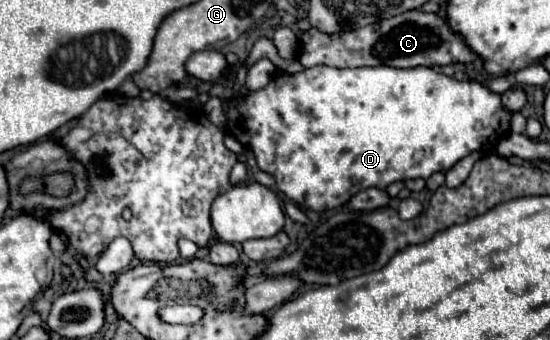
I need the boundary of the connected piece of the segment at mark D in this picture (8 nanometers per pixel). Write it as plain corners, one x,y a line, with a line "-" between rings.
313,66
313,68
305,68
303,72
295,72
295,74
273,74
271,82
255,92
245,92
239,94
235,98
227,98
223,100
223,110
225,110
225,118
227,118
227,132
231,136
235,136
241,144
243,144
243,130
247,134
247,144
253,150
255,158
257,158
257,166
275,176
277,188
291,198
301,210
313,210
313,212
323,212
323,210
331,210
331,208
339,208
343,206
353,194
357,194
359,190
365,188
381,188
385,190
389,184
399,182
399,180
409,180
409,178
429,178
435,172
447,172
451,166
455,166
455,162
459,162
461,158
465,158
467,154
481,150
481,148
489,148
495,146
499,138
503,138
509,132
509,122
511,122
511,112
507,112
501,106
501,98
493,92
489,92
481,82
459,82
455,78
449,78
441,72
435,72
433,68
425,68
425,66
417,66
417,68
399,69
391,68
391,66
375,66
361,68
331,68
331,66

